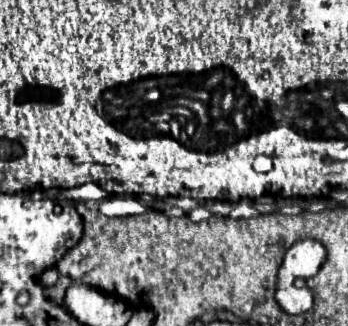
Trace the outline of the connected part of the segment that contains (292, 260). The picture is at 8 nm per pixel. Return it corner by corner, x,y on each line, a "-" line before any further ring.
300,240
294,242
282,260
282,266
278,270
278,292
276,292
276,302
282,308
290,308
290,304
298,304
298,300
290,300
290,284
296,280
312,278
320,266
326,260
326,250
320,242
316,240

